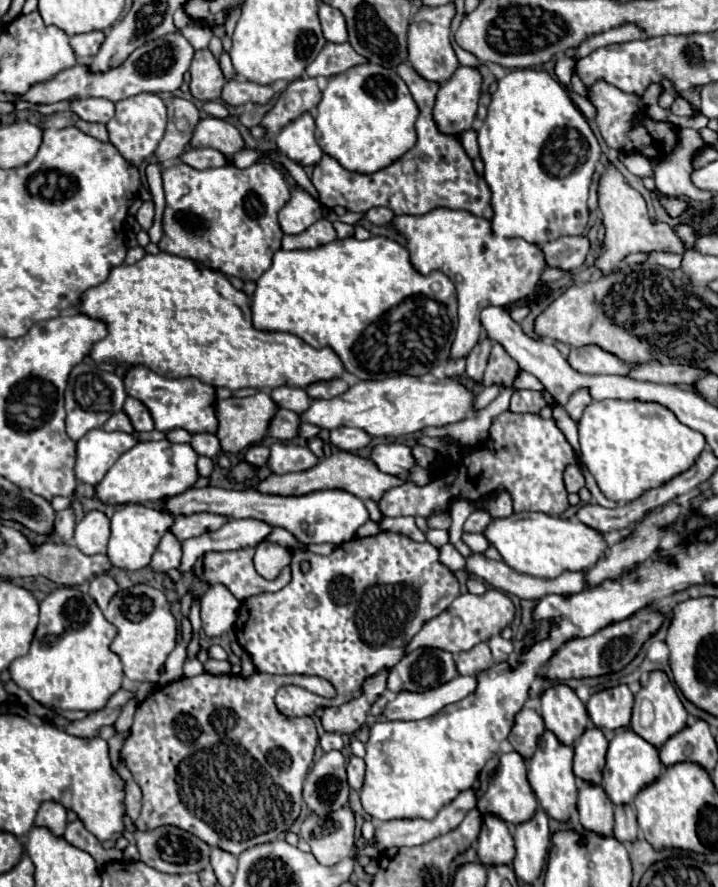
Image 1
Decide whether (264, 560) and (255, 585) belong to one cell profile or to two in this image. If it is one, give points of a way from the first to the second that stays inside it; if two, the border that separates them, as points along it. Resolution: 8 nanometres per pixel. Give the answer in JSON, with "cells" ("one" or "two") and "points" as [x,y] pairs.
{"cells":"two","points":[[254,547],[252,561],[254,562],[256,573],[265,580],[275,580],[281,573],[281,570],[285,566],[290,565]]}

